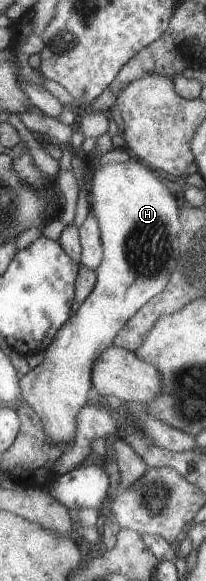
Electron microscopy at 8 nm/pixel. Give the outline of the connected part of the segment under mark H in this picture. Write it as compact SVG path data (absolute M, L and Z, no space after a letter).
M132 157L130 161L121 163L97 164L90 169L88 177L92 180L92 187L88 191L90 214L98 220L102 232L103 261L95 271L96 281L92 293L45 349L44 361L19 379L23 401L40 415L52 444L72 445L76 433L76 416L88 404L94 389L91 377L96 361L106 349L114 345L115 337L131 317L166 289L173 271L182 259L182 225L178 219L180 207L157 173L152 173L142 162Z

